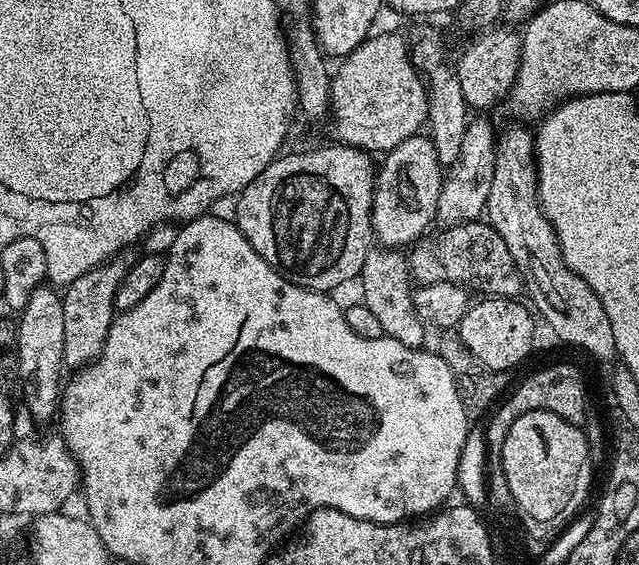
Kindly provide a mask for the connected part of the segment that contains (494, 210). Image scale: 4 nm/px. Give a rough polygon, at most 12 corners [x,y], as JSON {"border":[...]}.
{"border":[[532,132],[496,138],[488,224],[558,339],[614,360],[599,295],[537,199]]}

